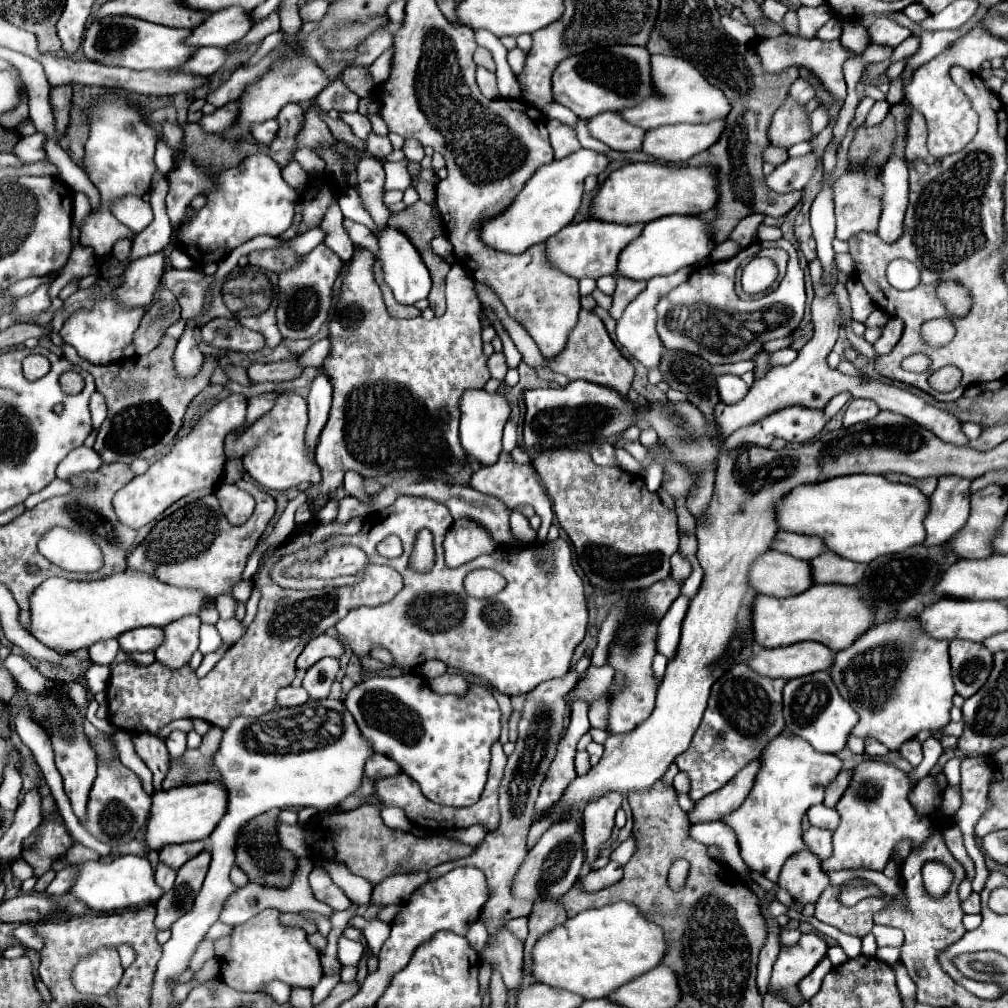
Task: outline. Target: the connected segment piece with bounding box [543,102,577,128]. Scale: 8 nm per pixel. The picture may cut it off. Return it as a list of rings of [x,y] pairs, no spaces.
[[[551,102],[549,106],[545,106],[545,108],[543,108],[543,114],[545,114],[547,118],[555,118],[555,120],[565,122],[567,126],[575,128],[577,116],[575,116],[567,106],[563,106],[563,104],[559,104],[559,102]]]

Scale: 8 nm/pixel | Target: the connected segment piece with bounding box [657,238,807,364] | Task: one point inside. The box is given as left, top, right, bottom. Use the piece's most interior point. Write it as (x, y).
(690, 317)

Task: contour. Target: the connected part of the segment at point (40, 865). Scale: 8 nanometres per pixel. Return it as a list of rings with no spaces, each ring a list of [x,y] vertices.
[[[59,816],[45,820],[37,832],[37,844],[33,844],[33,848],[29,848],[25,854],[25,862],[33,868],[35,878],[45,874],[57,860],[57,856],[65,854],[67,848],[73,844],[69,830]]]

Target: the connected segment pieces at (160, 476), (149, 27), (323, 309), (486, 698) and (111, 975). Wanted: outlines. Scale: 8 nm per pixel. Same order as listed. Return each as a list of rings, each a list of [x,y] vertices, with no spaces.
[[[231,394],[225,400],[219,400],[203,416],[199,416],[197,426],[187,436],[179,438],[169,454],[153,462],[145,474],[135,476],[115,494],[113,506],[119,520],[139,530],[141,526],[153,522],[159,514],[163,514],[171,504],[175,504],[183,496],[201,488],[217,488],[221,484],[221,474],[225,466],[225,448],[221,442],[229,432],[233,432],[245,422],[245,408],[247,398],[241,394]]]
[[[105,16],[93,20],[83,36],[85,56],[93,62],[101,62],[105,66],[125,66],[131,70],[159,70],[159,68],[181,68],[195,46],[185,46],[185,38],[189,36],[187,28],[169,28],[153,22],[145,22],[133,16]]]
[[[319,244],[309,254],[301,256],[295,268],[279,274],[279,304],[277,304],[277,326],[283,338],[299,340],[313,338],[329,318],[331,292],[337,276],[341,274],[343,260],[325,244]]]
[[[401,674],[401,676],[373,676],[351,688],[345,698],[347,710],[353,714],[359,730],[371,742],[373,750],[395,760],[405,774],[419,782],[423,794],[441,806],[471,806],[479,800],[489,772],[489,748],[499,740],[499,706],[489,690],[483,686],[471,686],[465,698],[451,694],[435,694],[427,688],[427,680],[421,674]]]
[[[101,948],[95,954],[81,958],[73,970],[73,984],[83,994],[107,994],[123,976],[123,966],[117,950]]]

